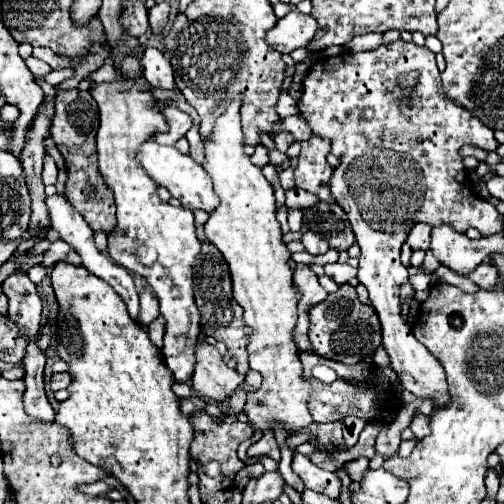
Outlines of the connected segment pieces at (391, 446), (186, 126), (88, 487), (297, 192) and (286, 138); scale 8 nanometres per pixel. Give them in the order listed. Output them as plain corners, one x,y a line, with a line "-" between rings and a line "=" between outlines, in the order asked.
405,405
397,417
397,421
385,425
381,429
381,433
377,435
375,439
375,453
381,455
383,459
389,459
391,453
397,453
399,449
399,443
401,443
401,433
409,427
409,421
413,419
413,413
415,413
415,405
=
165,107
163,115
165,115
167,123
169,123
169,131
167,133
159,133
155,137
155,141
159,145
175,145
191,129
193,119
187,113
183,113
181,109
177,109
177,107
=
95,481
95,483
81,483
79,491
87,493
87,495
99,495
99,493
111,491
111,487
107,483
103,483
103,481
=
291,189
285,193
287,195
287,207
293,209
305,209
305,207
313,207
319,199
313,193
307,193
303,189
=
279,121
279,133
277,133
277,137
275,137
275,143
277,143
277,149
279,149
279,151
283,151
283,153
289,149
289,145
291,145
291,143
295,143
293,135
291,135
289,131
285,131
285,129
283,129
281,121

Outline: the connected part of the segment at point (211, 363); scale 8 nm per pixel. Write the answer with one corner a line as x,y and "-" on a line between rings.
209,343
197,345
195,357
197,357
197,365
191,377
191,387
199,397
205,397
215,403
223,403
245,381
245,375
239,373
237,369
227,367
221,353

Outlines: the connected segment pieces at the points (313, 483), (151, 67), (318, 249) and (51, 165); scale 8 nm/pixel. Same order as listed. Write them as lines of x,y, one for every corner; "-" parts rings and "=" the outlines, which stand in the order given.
301,453
293,455
293,471
303,479
307,489
321,493
321,495
327,495
329,499
339,499
341,479
339,479
337,473
325,471
321,467
313,465
309,461
309,457
305,457
=
147,47
143,57
141,57
141,67
143,67
143,77
151,87
159,89
173,89
173,69
169,61
163,57
163,53
155,47
=
305,233
301,237
303,245
305,245
305,251
309,251
311,255
321,255
321,253
327,253
329,251
329,243
323,239
323,237
317,237
317,233
=
45,155
45,163
43,163
43,183
45,185
55,185
57,183
57,165
53,161
51,155

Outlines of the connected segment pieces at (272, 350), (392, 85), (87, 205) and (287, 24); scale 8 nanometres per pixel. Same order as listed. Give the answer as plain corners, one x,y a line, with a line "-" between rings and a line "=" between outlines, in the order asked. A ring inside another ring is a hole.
241,95
229,103
225,115
221,115
217,119
211,139
203,143
205,171
211,175
215,193
221,199
219,207
209,215
209,221
205,225
205,235
225,257
229,271
231,271
231,281
233,281
233,299
243,307
243,311
245,311
243,319
253,329
253,335
251,335
251,341
247,347
249,365
251,365
251,369
261,373
263,383
255,393
247,395
243,413
249,417
253,431
265,433
265,431
275,431
277,427
283,427
287,433
297,433
313,423
311,413
309,413
311,385
303,377
299,349
293,341
293,329
297,325
297,303
301,299
301,291
293,285
293,269
289,267
291,253
289,253
287,245
283,243
283,233
281,233
279,221
275,217
273,187
263,177
261,169
255,167
251,163
251,159
243,153
245,145
243,145
243,133
241,133
241,125
239,125
239,105
241,105
=
395,41
391,45
377,47
365,53
343,53
323,61
315,61
311,71
303,79
303,95
299,99
299,113
307,119
307,125
313,129
313,135
331,139
331,151
341,159
331,177
331,193
337,203
345,209
349,223
353,227
357,245
361,247
359,257
359,275
357,279
367,287
369,301
379,317
383,345
391,357
391,367
401,379
401,385
421,399
431,399
435,407
449,407
449,391
445,381
443,367
433,359
433,355
413,337
411,327
401,317
399,287
409,277
407,267
401,265
399,253
405,243
411,227
419,221
437,225
453,225
459,233
465,233
469,227
481,231
481,235
493,235
503,231
503,217
497,209
479,199
469,191
467,173
459,149
463,145
475,145
483,151
495,151
499,143
493,137
493,131
485,127
477,117
467,109
461,109
455,101
443,95
440,71
435,65
435,53
427,47
417,47
415,43
-
416,71
419,83
413,89
403,89
395,83
399,73
-
411,99
411,105
399,103
=
59,91
55,101
55,119
51,127
51,137
65,159
67,167
67,183
65,197
69,203
85,217
93,231
111,233
115,227
115,205
113,193
105,185
97,169
97,151
95,151
95,135
99,129
99,109
89,91
=
293,9
267,33
267,43
279,53
291,53
293,49
305,47
317,31
317,21
311,15
303,15

